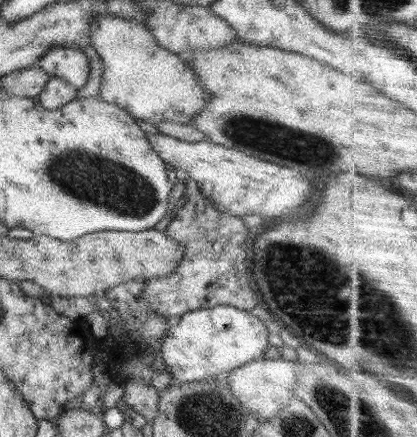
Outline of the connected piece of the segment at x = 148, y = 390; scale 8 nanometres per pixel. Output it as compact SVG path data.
M127 383L121 401L132 414L139 414L146 421L153 421L158 415L159 394L154 387L139 383Z

